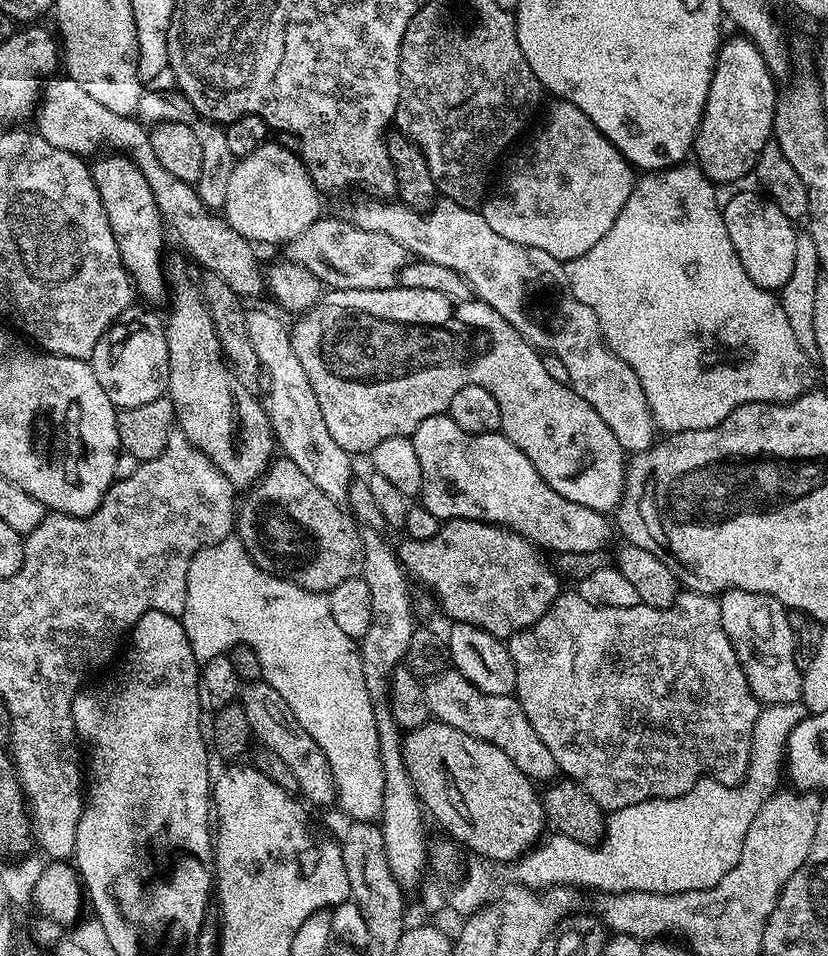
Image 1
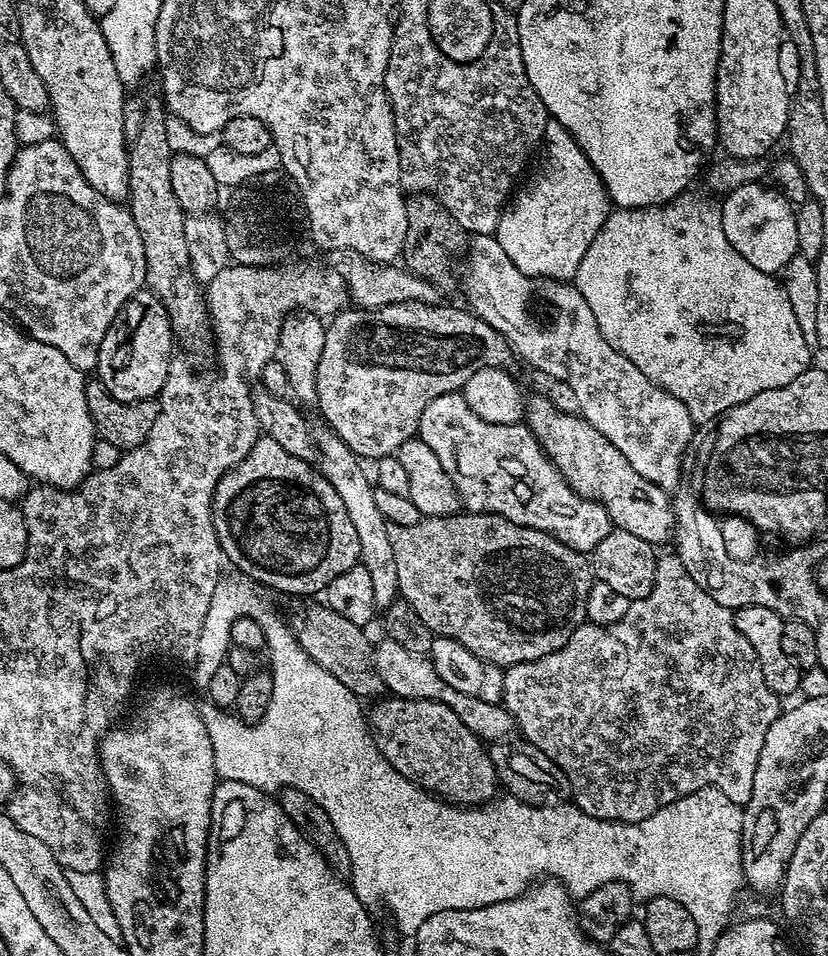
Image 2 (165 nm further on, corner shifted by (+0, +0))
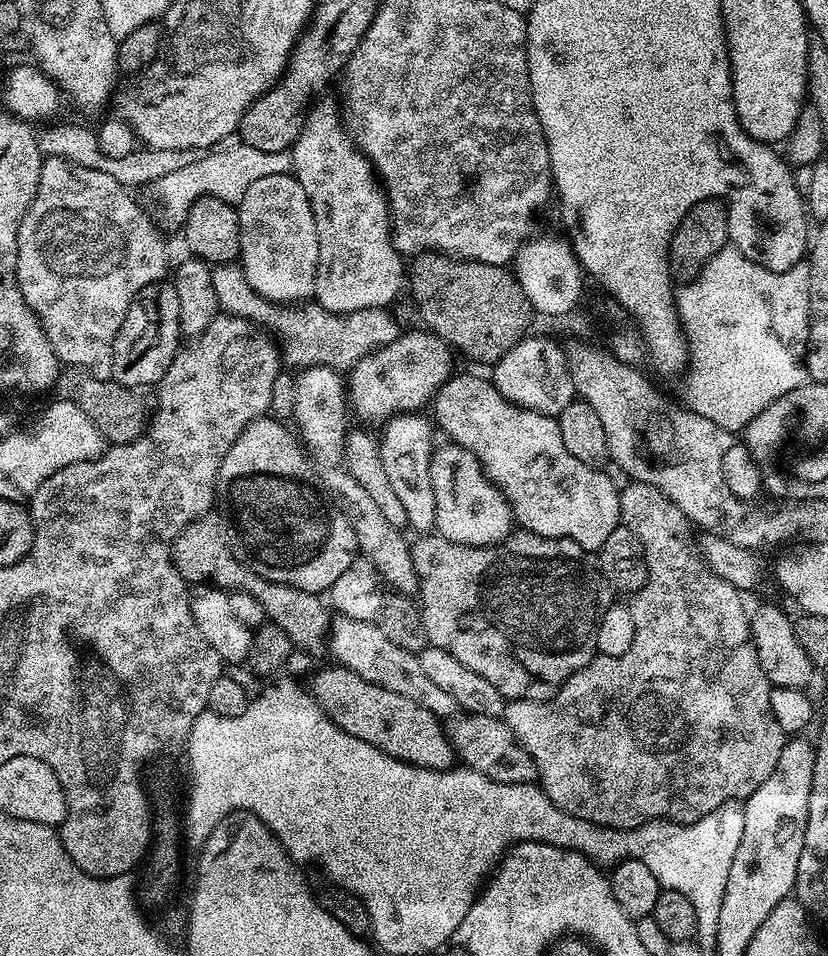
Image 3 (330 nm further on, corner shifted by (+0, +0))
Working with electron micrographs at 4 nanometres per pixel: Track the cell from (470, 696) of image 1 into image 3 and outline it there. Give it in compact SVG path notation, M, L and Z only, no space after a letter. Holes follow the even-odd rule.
M336 614L331 617L326 633L326 644L330 649L337 665L341 668L349 668L354 674L366 678L366 682L382 686L386 690L394 690L394 694L402 694L418 706L433 712L438 718L451 718L457 715L458 709L454 698L441 690L426 674L422 674L419 655L415 652L407 652L382 634L378 626L370 620L358 618L346 618Z

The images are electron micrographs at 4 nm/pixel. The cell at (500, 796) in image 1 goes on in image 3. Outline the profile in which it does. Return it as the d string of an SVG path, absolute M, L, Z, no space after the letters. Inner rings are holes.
M331 667L322 669L313 678L312 684L310 683L310 691L320 709L339 728L346 730L346 734L350 734L354 738L362 738L362 742L370 742L370 746L374 746L379 752L385 752L387 756L393 756L395 760L400 760L404 764L437 770L447 770L453 767L454 753L448 745L445 727L433 712L418 706L418 702L414 702L402 694L394 694L394 690L386 690L382 686L366 682L366 678L354 674L349 668Z

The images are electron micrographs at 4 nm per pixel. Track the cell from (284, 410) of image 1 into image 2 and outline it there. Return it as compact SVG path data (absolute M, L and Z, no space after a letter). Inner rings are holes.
M320 426L314 432L316 438L316 451L318 453L318 468L323 472L330 486L338 490L338 498L342 498L342 506L346 506L346 514L350 514L350 522L354 525L354 531L358 533L360 543L359 564L366 566L370 573L370 579L374 585L374 602L377 609L385 610L391 607L400 596L398 586L398 565L394 563L394 549L390 547L389 522L382 518L378 506L374 502L376 488L373 481L364 473L365 465L361 457L355 456L338 438L335 432L327 426ZM361 464L361 465L360 465ZM369 480L369 481L368 481Z

